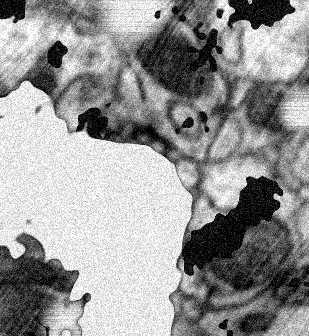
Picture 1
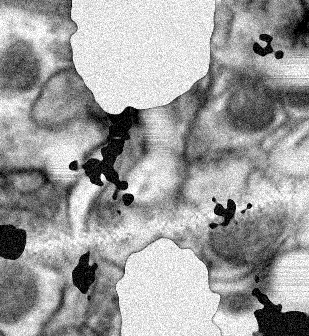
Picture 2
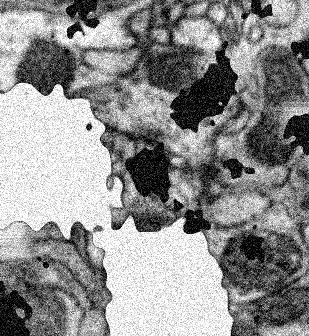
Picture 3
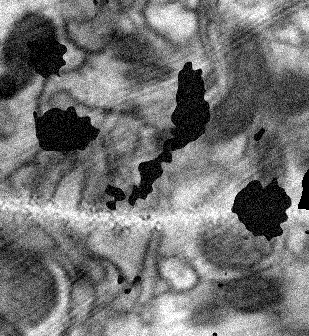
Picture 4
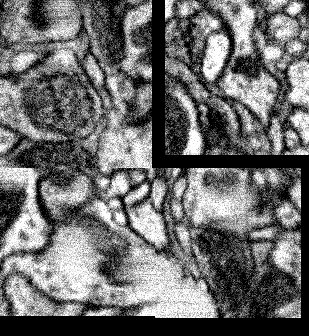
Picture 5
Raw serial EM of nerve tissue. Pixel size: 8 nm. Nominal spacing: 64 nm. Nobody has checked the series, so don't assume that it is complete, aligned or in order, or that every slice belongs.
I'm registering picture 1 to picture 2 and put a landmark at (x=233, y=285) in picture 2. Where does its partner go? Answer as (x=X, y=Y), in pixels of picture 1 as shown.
(x=241, y=308)

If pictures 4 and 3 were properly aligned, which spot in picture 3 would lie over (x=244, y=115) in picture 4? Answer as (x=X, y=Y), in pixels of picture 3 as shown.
(x=283, y=144)

